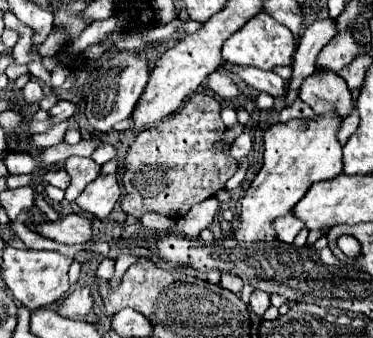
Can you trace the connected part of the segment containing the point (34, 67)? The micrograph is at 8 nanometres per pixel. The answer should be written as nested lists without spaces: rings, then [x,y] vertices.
[[[33,61],[30,62],[28,65],[29,72],[31,75],[39,78],[42,82],[47,84],[48,86],[51,85],[51,73],[46,70],[45,67],[43,67],[43,64],[41,61]]]

